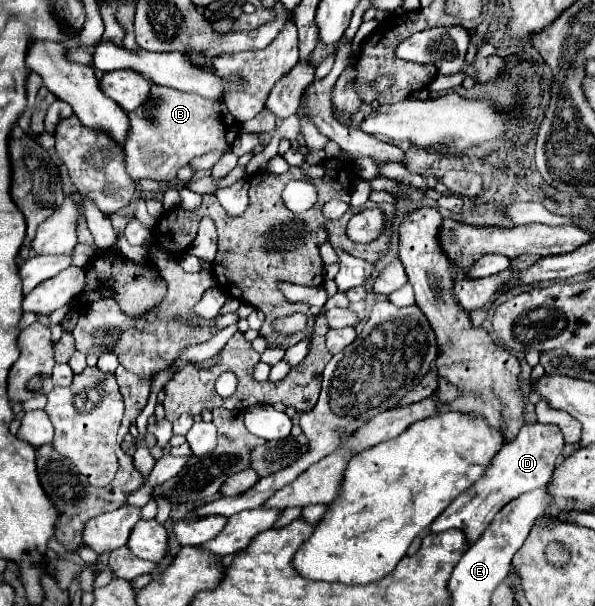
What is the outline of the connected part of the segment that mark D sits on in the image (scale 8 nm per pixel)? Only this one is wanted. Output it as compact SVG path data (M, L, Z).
M524 424L518 438L512 444L504 444L500 452L488 464L484 476L472 484L466 492L462 492L432 524L430 532L444 532L450 528L458 528L466 534L468 544L474 544L482 532L488 528L492 518L514 498L542 488L552 478L552 470L556 466L556 458L564 448L564 438L560 428L550 424Z

